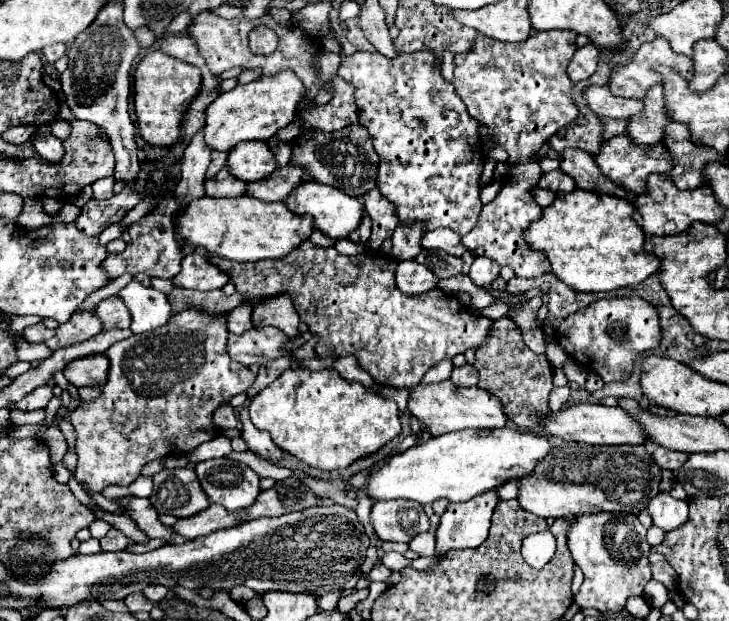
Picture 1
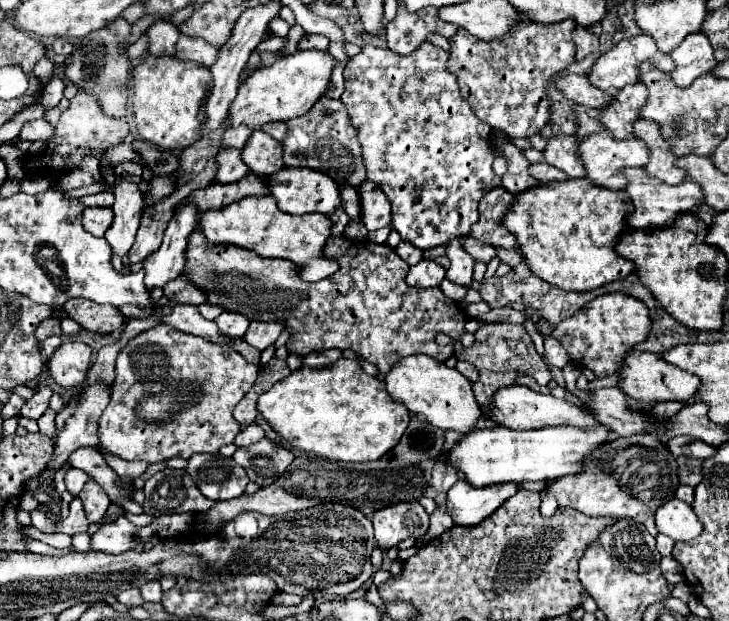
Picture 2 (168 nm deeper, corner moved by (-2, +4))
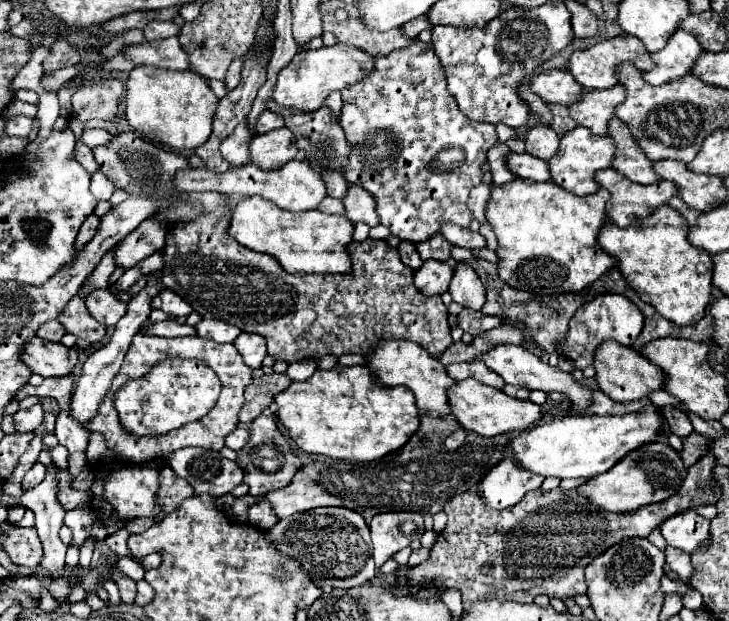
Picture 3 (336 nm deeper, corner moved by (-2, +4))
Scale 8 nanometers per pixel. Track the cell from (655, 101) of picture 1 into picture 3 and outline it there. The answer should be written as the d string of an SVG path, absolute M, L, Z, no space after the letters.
M620 84L606 90L584 90L580 100L570 104L570 118L580 126L586 126L592 134L606 136L608 120L614 116L614 108L624 100L624 88Z

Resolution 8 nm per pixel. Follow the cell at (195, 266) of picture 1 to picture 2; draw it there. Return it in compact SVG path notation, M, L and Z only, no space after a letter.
M184 274L178 276L176 280L168 282L164 286L164 294L178 302L178 304L194 304L194 306L200 306L206 302L206 294L202 294L202 290L198 290Z

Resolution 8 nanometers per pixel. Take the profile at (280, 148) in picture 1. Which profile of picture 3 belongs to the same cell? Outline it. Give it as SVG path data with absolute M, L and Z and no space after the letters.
M264 110L264 112L258 116L258 120L256 120L256 134L266 134L266 132L276 130L276 128L280 128L280 126L284 126L282 116L280 116L280 114L274 114L274 112L270 112L270 110Z

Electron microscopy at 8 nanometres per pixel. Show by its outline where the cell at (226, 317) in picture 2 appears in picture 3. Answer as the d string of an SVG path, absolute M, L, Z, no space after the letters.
M202 320L198 326L194 326L198 336L202 338L210 338L214 342L234 342L236 336L240 334L240 330L236 326L230 326L226 322L218 322L218 320Z

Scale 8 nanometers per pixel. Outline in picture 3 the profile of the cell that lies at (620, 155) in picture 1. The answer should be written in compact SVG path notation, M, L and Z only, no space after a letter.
M576 126L574 130L568 130L566 134L562 134L560 146L558 146L558 152L554 154L554 158L548 160L552 182L578 196L598 192L600 186L594 182L594 174L602 168L610 168L614 150L616 150L616 146L610 136L594 136L584 126Z

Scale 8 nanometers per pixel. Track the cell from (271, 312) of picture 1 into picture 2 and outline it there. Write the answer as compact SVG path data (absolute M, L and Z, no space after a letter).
M252 322L248 326L248 332L244 334L244 340L254 348L264 350L276 342L282 330L282 322Z

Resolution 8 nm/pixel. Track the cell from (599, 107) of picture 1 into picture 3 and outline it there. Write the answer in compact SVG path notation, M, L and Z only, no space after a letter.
M548 70L536 74L530 80L530 88L534 90L534 94L544 98L544 102L566 104L566 106L576 102L584 90L568 70Z

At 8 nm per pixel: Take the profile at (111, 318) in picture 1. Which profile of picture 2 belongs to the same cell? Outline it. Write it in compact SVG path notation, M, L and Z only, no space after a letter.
M70 300L62 310L66 310L72 320L90 332L112 334L114 330L124 328L122 312L118 312L116 306L102 306L90 300Z

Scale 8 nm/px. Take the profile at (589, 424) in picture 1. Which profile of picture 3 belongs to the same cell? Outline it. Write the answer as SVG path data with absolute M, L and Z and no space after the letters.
M472 378L454 382L448 390L448 402L450 402L452 416L458 420L458 424L464 430L476 432L478 436L496 436L502 432L526 430L526 428L534 426L536 422L542 422L542 406L538 406L530 400L510 398L502 390L480 384L478 380L472 380Z

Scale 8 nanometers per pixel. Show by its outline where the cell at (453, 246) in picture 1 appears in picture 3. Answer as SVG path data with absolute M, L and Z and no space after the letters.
M458 264L454 278L450 282L452 300L470 310L480 310L486 302L486 290L478 278L478 274L468 264Z

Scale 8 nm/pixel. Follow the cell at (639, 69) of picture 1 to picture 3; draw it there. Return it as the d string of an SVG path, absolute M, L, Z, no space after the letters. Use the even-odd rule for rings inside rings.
M624 34L624 36L610 38L610 40L602 40L586 50L574 50L572 56L568 58L568 72L572 72L576 82L580 82L586 90L604 90L606 86L614 86L618 82L614 70L620 62L626 62L626 60L632 62L642 72L654 68L654 62L650 60L650 54L642 48L642 42L634 36ZM594 84L606 84L606 86L594 86Z

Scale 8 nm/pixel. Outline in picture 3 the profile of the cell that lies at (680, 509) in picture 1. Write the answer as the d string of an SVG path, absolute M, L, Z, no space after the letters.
M688 510L684 514L668 518L660 526L660 532L666 538L668 546L678 548L686 554L694 554L704 542L710 540L710 520L696 514L694 510Z

